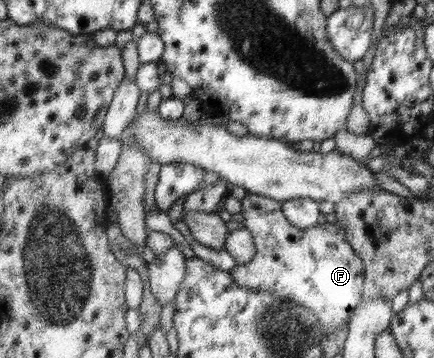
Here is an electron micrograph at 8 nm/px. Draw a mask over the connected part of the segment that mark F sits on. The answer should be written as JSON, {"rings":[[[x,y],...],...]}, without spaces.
{"rings":[[[248,193],[242,200],[244,225],[253,236],[256,245],[254,258],[245,265],[236,265],[231,271],[233,280],[244,288],[265,290],[280,298],[287,298],[297,306],[310,309],[320,319],[321,329],[326,337],[332,337],[342,325],[347,325],[354,309],[363,300],[364,262],[359,254],[349,245],[345,230],[336,223],[318,224],[309,229],[297,229],[285,217],[282,202],[275,201],[261,194]]]}

